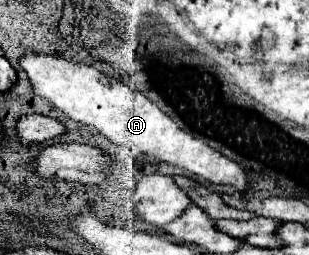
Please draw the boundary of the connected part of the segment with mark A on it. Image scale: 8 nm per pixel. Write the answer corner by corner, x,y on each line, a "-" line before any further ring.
28,53
20,59
20,67
28,73
36,95
46,97
50,103
54,103
54,107
58,107
76,123
98,129
112,143
126,145
128,149
138,149
140,153
156,157
158,161
188,169
210,183
232,185
238,191
246,191
248,175
238,163
230,161
216,149
178,129
178,125
174,125
174,121
166,117
166,113
158,109
158,105
154,105
146,95
130,89
122,81
116,81
96,71
94,67
66,61
58,55

